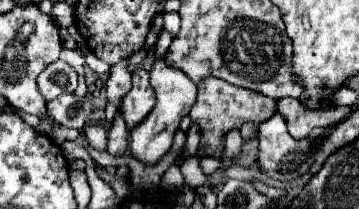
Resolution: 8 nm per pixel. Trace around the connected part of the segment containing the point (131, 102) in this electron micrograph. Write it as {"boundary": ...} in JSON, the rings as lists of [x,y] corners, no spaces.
{"boundary":[[[137,68],[133,74],[133,88],[121,102],[121,114],[125,118],[127,128],[133,130],[137,124],[141,124],[153,106],[155,106],[155,92],[149,84],[149,72]]]}

